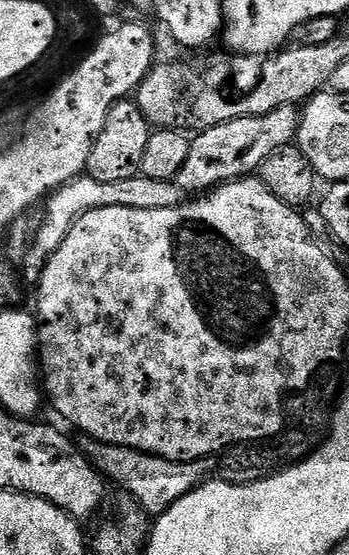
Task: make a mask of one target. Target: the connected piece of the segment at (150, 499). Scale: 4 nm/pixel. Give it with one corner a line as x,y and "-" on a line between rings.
84,440
81,448
83,454
91,460
92,465
113,485
120,485
126,496
138,502
148,515
158,515
169,511
177,499
189,495
198,485
212,476
215,461
170,461
164,457
154,457
151,453
137,451
120,445
106,445
104,441

